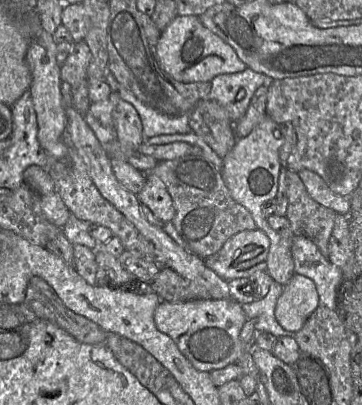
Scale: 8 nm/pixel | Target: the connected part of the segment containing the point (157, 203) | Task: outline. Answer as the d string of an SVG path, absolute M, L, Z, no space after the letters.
M145 174L145 177L145 186L137 194L137 199L146 205L153 215L163 223L171 222L175 216L175 208L165 185L151 174Z

